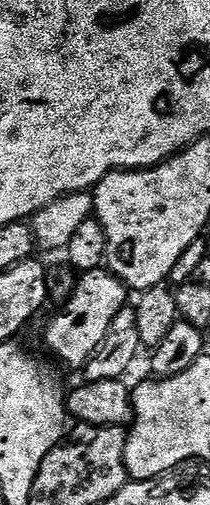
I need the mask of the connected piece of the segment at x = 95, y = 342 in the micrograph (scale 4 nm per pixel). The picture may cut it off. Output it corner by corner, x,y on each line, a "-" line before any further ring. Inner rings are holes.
106,269
85,271
78,276
75,289
62,304
63,307
51,319
43,339
47,347
63,363
82,365
91,358
105,341
105,333
109,333
109,325
113,325
113,317
128,306
129,289
119,278

